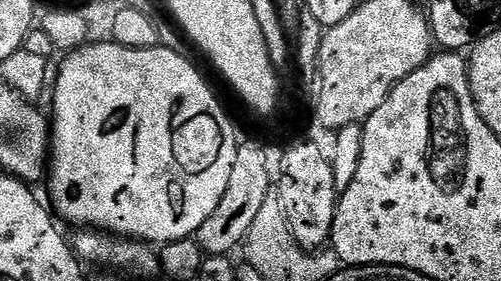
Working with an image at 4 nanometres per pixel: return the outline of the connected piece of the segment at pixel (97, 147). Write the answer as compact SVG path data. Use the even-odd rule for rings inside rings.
M95 41L87 42L85 47L77 47L75 51L69 52L65 56L66 59L62 63L62 68L58 71L58 80L54 83L54 115L52 114L52 154L48 160L48 184L50 183L50 199L49 202L54 202L53 210L57 212L59 216L63 215L70 223L75 223L73 226L78 229L93 229L103 232L115 237L121 237L131 241L141 241L147 245L165 245L176 241L177 239L189 239L197 236L200 225L204 225L204 221L208 221L208 217L212 217L213 211L216 209L216 205L220 205L220 197L224 197L224 193L228 189L228 177L232 177L232 164L236 162L236 149L240 142L240 136L234 132L234 123L230 120L228 112L222 108L220 100L214 96L212 88L206 84L206 79L181 55L178 51L169 51L165 45L159 45L156 47L149 47L148 49L128 49L124 45L115 43L113 41L105 41L106 43L94 43Z

